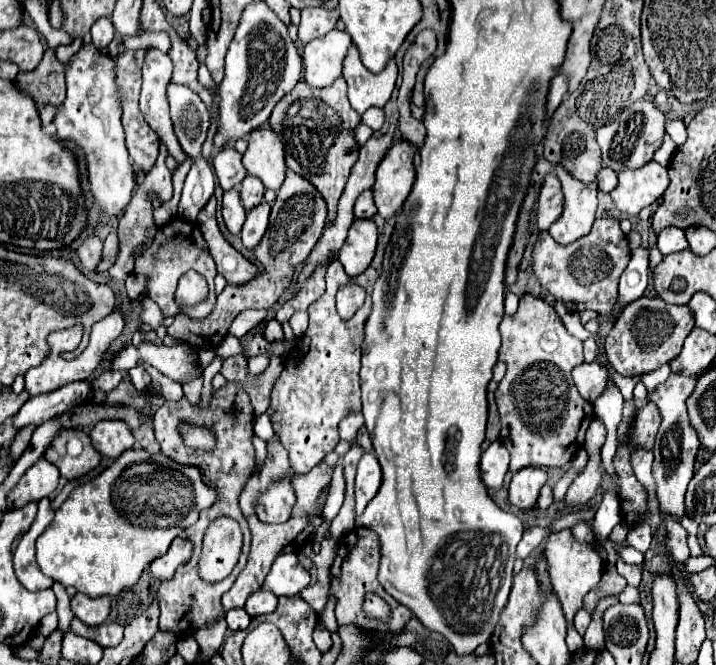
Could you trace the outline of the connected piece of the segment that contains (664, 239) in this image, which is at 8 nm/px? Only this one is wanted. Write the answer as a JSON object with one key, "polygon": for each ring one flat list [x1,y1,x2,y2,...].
{"polygon":[[667,226,659,238,657,238,657,246,661,250,661,254,673,254,673,252,681,252,681,250,687,250,689,248,689,242,685,238,685,232,675,228,675,226]]}

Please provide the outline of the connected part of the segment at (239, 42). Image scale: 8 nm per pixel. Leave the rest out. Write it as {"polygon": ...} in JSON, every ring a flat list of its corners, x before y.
{"polygon":[[251,2,239,20,235,38,225,58,225,78,219,86,219,132,215,134,215,148,245,138,251,130,263,126,269,120,275,104,295,88,301,76,301,56,289,38,287,26,267,8,265,2]]}

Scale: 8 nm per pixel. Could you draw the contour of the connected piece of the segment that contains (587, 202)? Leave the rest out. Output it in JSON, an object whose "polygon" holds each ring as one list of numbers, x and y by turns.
{"polygon":[[555,164,555,172,563,186,565,210,561,218,549,228,549,234,559,244,571,244,585,236,593,226,597,210,597,186,595,182,581,184,559,164]]}

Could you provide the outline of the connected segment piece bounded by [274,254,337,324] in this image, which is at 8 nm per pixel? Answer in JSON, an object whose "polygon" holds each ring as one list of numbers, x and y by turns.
{"polygon":[[331,254,327,262,319,264,319,266,313,270,313,274,301,284,299,292,297,292,291,300,287,300,275,313,274,319,282,324,291,318,289,316,292,316,293,312,297,312,297,310,307,310,309,304,315,302,315,300,325,292,325,268,327,268,335,258,337,258,337,254]]}

